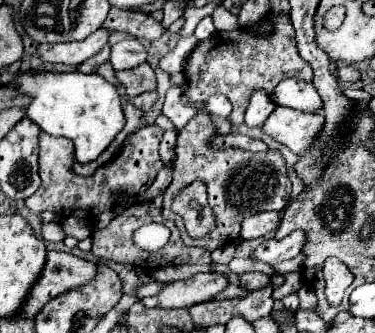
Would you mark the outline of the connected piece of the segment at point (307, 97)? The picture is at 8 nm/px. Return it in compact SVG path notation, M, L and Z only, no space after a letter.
M283 80L275 92L271 94L271 100L277 106L289 106L301 112L321 112L323 102L321 96L315 92L313 84L299 82L299 80Z

